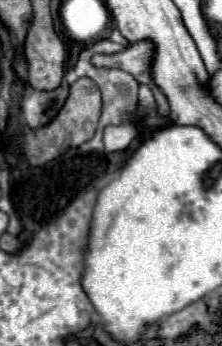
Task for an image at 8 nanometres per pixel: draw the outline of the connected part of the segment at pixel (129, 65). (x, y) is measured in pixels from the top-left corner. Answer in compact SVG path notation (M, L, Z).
M140 40L130 44L124 52L116 56L94 56L96 66L114 66L130 72L138 82L150 84L152 80L152 60L154 60L154 44L150 40Z

